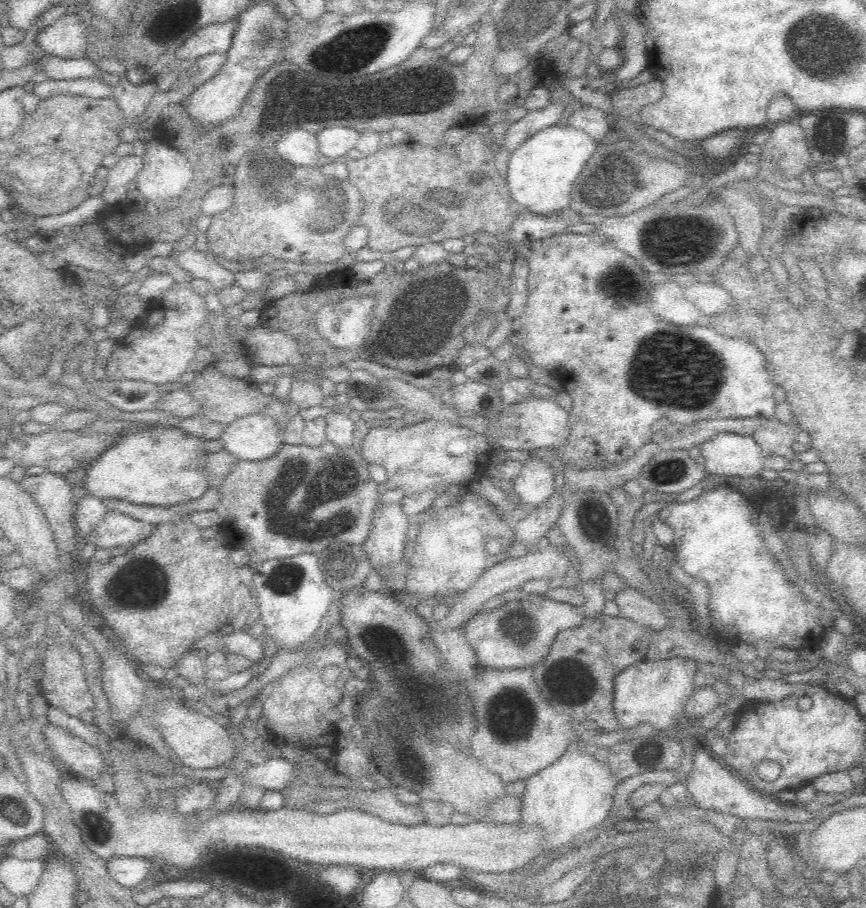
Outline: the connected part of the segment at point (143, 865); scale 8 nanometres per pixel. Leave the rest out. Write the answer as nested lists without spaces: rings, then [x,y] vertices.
[[[114,857],[106,861],[109,875],[118,884],[133,890],[150,872],[150,860],[130,857]]]

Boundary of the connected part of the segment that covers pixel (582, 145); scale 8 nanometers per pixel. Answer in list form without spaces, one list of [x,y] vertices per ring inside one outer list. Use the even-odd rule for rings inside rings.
[[[554,125],[526,140],[518,146],[509,158],[506,173],[506,187],[514,201],[534,214],[558,216],[570,210],[570,192],[584,170],[586,162],[594,154],[598,142],[588,138],[584,131],[568,125]]]

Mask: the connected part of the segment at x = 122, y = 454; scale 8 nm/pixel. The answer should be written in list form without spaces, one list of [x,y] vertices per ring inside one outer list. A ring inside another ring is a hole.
[[[147,423],[133,431],[120,431],[111,446],[87,469],[83,488],[88,494],[102,501],[120,500],[148,506],[174,506],[180,502],[196,500],[209,488],[208,473],[202,468],[208,452],[204,450],[204,439],[189,436],[178,425],[164,426]]]

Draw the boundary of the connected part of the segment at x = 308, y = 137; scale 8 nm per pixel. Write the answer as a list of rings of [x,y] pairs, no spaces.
[[[294,130],[282,136],[276,146],[278,156],[294,166],[316,166],[318,162],[318,136],[306,130]]]

